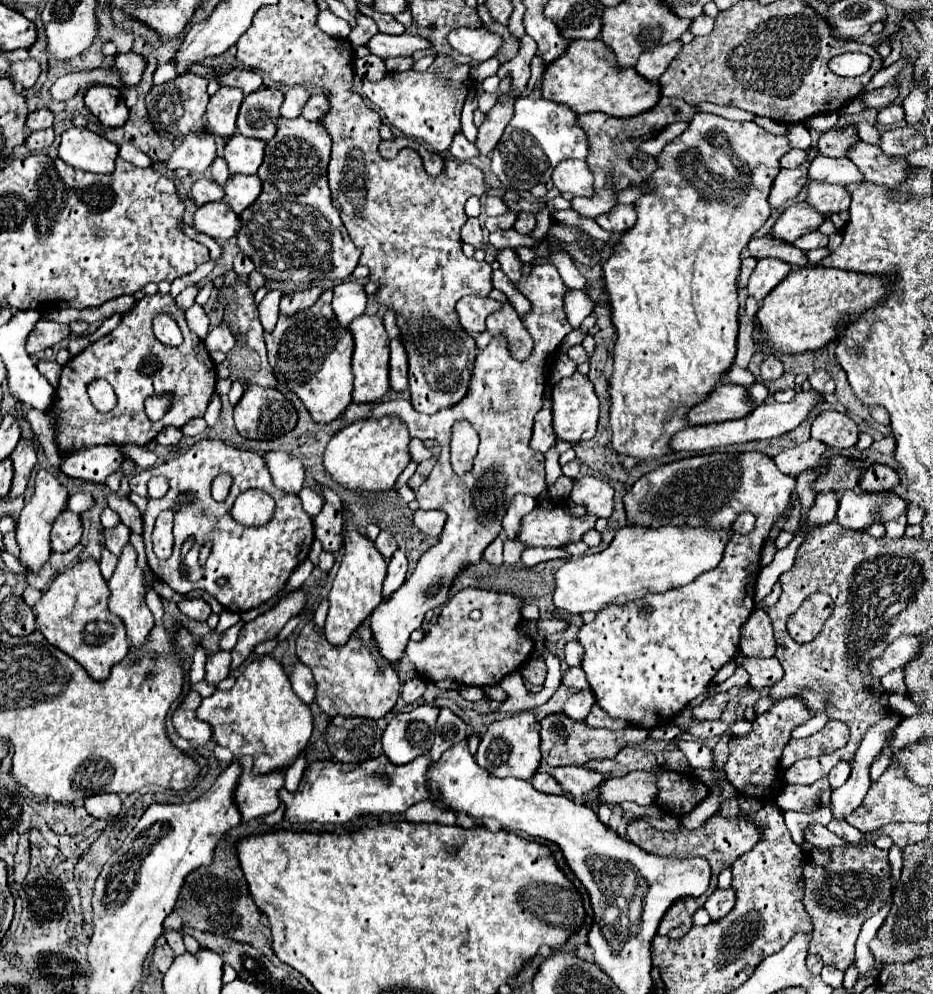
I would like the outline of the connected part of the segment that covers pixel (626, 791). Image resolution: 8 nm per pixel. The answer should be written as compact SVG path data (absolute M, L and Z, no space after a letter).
M632 772L622 778L608 778L598 786L598 798L604 804L620 804L630 800L640 806L648 806L654 804L656 794L656 776L652 772Z

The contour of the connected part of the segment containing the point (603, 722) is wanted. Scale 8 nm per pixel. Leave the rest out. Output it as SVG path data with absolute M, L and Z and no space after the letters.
M594 704L594 708L590 710L586 724L592 728L606 728L606 730L622 730L628 726L628 722L624 722L624 720L608 718L608 714L604 714L604 710L598 704Z

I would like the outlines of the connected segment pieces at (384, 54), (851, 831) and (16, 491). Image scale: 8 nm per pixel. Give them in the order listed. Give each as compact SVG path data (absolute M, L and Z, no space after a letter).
M376 34L368 42L368 50L382 60L396 58L396 56L412 56L414 50L430 48L430 42L416 36L416 34L400 34L400 36L388 36L388 34Z
M832 820L826 827L832 833L844 838L850 843L857 843L862 838L862 832L849 825L846 821Z
M22 440L16 450L12 452L12 462L14 462L14 480L12 480L12 488L10 488L10 494L8 498L20 498L24 496L24 490L28 486L28 480L30 480L30 474L34 470L34 464L36 464L36 448Z

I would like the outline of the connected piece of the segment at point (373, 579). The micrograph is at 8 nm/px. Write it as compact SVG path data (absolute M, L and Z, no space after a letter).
M352 530L348 532L348 544L344 546L344 556L334 578L334 586L330 590L330 612L326 618L324 634L328 642L342 646L348 642L350 634L358 628L358 624L382 602L382 582L386 578L386 562L380 552L374 548L374 542L364 534Z

